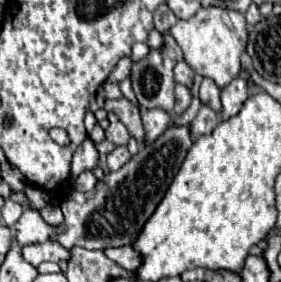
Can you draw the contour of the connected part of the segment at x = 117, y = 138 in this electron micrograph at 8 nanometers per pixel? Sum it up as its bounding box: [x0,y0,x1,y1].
[107,122,131,146]

